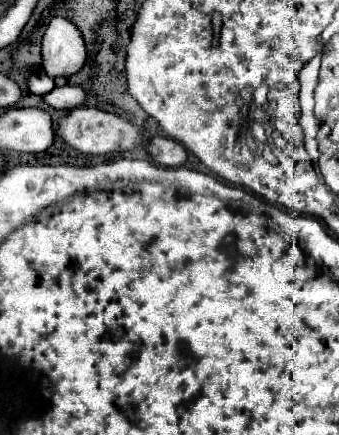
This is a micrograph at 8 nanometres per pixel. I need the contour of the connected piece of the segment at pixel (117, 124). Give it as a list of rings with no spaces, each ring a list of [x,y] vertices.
[[[79,106],[79,108],[69,110],[67,116],[59,118],[57,126],[59,126],[59,136],[63,138],[63,142],[67,146],[75,148],[77,152],[89,154],[89,156],[125,152],[125,150],[131,150],[131,148],[139,146],[141,142],[145,142],[145,138],[139,134],[139,128],[135,124],[123,120],[117,114],[109,114],[99,108],[89,108],[89,106]]]

